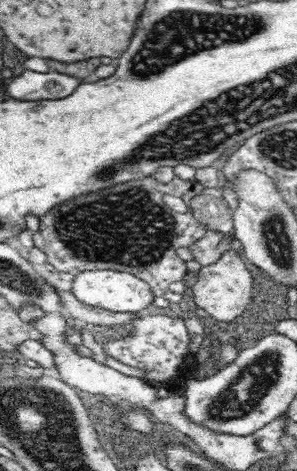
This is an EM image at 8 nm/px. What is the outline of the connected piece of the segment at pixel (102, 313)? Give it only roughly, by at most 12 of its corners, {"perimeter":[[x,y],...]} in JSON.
{"perimeter":[[57,292],[64,312],[78,323],[109,331],[135,320],[131,312],[110,312],[79,303],[71,292]]}

